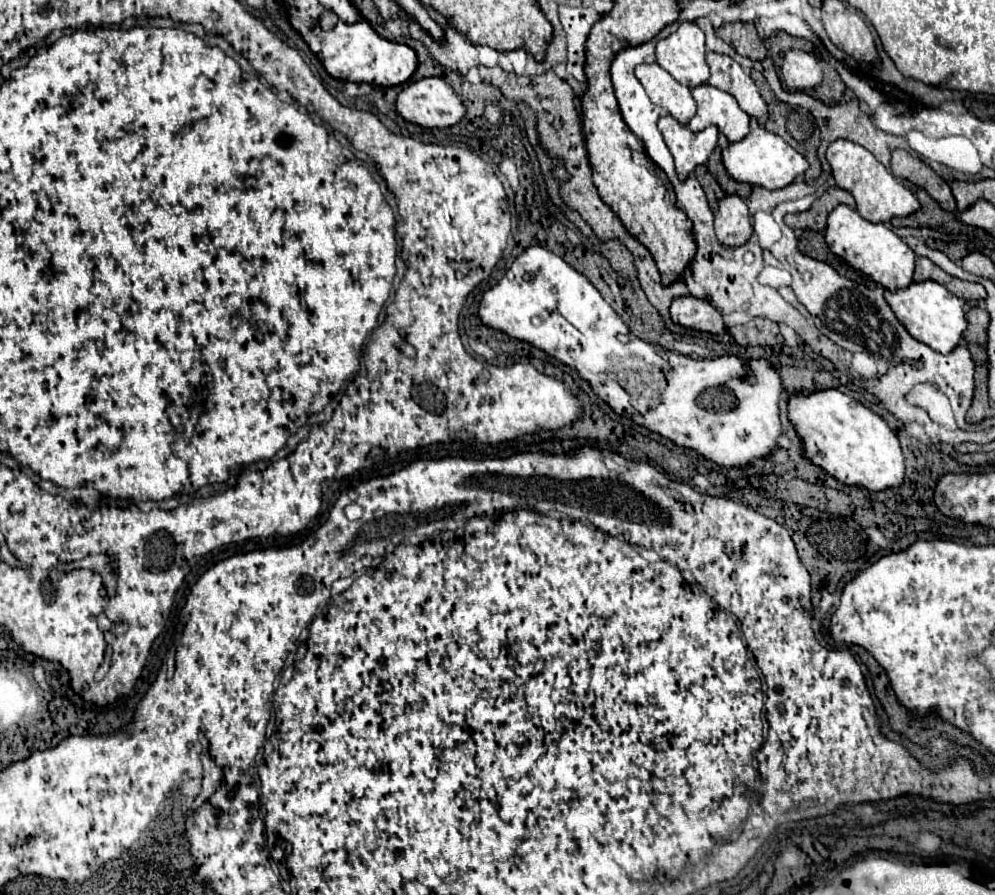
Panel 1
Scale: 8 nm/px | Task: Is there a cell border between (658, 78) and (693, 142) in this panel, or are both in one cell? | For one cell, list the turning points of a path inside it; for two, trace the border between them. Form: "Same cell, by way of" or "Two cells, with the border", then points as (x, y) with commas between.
Two cells, with the border (664, 113), (670, 114), (674, 119), (676, 119), (676, 121), (678, 121), (678, 123), (682, 123), (682, 125), (687, 125)

